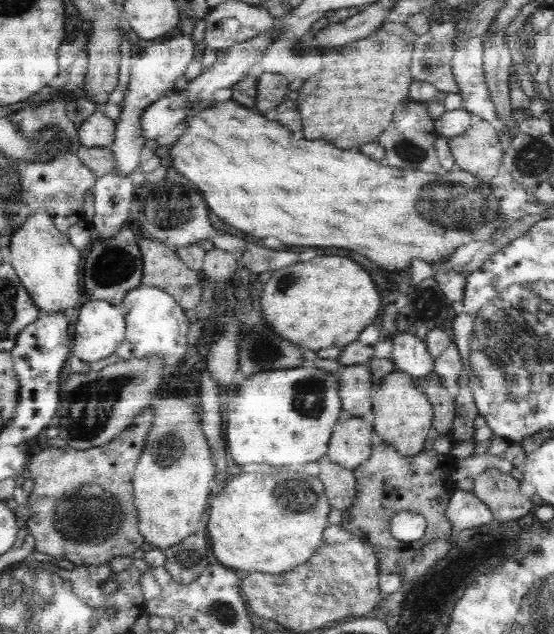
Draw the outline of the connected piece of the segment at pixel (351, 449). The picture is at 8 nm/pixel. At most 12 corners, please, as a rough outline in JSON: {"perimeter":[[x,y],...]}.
{"perimeter":[[361,417],[338,423],[328,460],[357,468],[371,456],[373,426]]}

